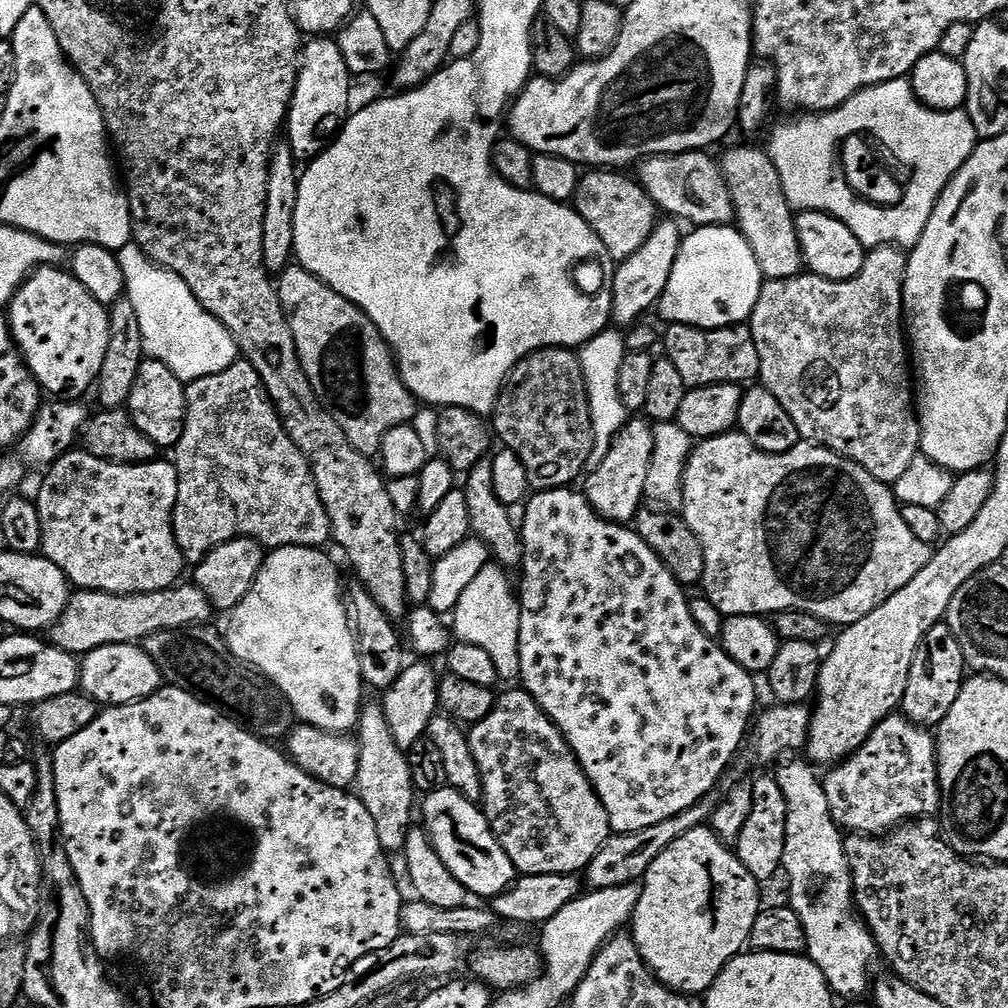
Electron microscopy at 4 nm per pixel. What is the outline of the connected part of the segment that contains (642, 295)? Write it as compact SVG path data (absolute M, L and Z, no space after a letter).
M661 219L654 226L650 238L630 258L619 261L612 273L612 319L611 323L621 330L627 330L641 323L640 316L655 309L670 282L670 270L678 258L682 239L681 225L675 219Z

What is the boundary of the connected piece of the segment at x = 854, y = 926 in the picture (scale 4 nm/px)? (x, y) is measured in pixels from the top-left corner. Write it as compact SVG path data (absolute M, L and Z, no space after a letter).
M796 754L781 759L774 775L786 798L786 846L783 875L788 875L787 903L806 930L808 959L822 970L837 997L860 996L869 991L872 963L878 960L876 940L864 923L852 891L852 871L844 853L845 833L830 814L824 781L807 759Z

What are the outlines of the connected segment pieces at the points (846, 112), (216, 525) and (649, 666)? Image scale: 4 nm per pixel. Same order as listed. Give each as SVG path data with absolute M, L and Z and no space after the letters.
M907 79L891 80L885 84L876 84L872 88L863 88L857 96L851 96L842 107L835 108L833 112L812 114L812 142L814 142L812 150L820 148L820 144L826 146L826 136L828 136L828 154L794 152L794 154L804 154L804 156L771 156L774 166L782 178L782 190L793 209L800 212L826 212L831 216L835 216L853 231L854 237L858 238L858 242L864 244L868 250L883 248L886 244L894 244L898 248L911 250L918 242L918 238L922 238L922 230L926 230L926 222L930 222L930 214L934 210L942 190L952 181L954 174L964 164L964 160L970 158L970 154L976 149L978 143L976 131L970 122L967 111L935 112L933 108L927 108L916 97L911 83Z
M240 358L218 374L191 381L184 393L186 418L182 438L174 449L178 498L172 511L172 529L185 561L198 565L219 544L241 538L257 540L268 550L323 549L324 543L332 540L332 527L312 477L312 468L302 450L294 446L290 434L286 434L280 415L262 386L258 370Z
M575 487L551 488L548 492L536 492L523 505L524 524L520 528L520 540L524 543L524 562L522 571L519 573L520 584L518 580L518 599L520 601L520 675L519 679L524 680L522 684L523 691L529 692L531 696L538 702L538 706L545 714L551 718L558 726L558 730L566 738L566 742L571 746L572 753L578 758L578 762L582 766L582 770L586 774L586 778L594 786L594 790L598 794L598 798L602 802L602 806L608 815L608 821L612 827L613 833L633 832L634 830L646 830L646 826L658 826L658 822L666 822L666 818L674 818L674 814L682 814L682 810L686 810L690 806L694 806L702 799L703 796L709 795L713 791L712 788L720 780L720 775L728 768L728 763L736 756L736 751L740 748L740 743L745 743L746 737L750 732L750 725L754 720L756 708L756 684L753 673L748 672L742 666L738 666L738 662L734 662L734 658L730 658L720 647L719 643L713 637L702 634L702 630L698 630L698 622L694 622L694 614L690 614L690 606L688 605L689 597L684 596L685 589L674 578L674 574L670 574L670 570L666 570L666 566L658 558L658 554L654 554L654 550L650 550L650 546L646 546L646 542L631 527L622 524L612 524L608 520L604 520L588 505L583 491L577 490Z

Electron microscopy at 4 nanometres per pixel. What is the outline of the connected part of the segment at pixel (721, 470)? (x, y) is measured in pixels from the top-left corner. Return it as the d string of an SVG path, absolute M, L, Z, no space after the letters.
M738 430L699 441L693 447L692 453L688 455L682 498L684 499L682 505L684 521L686 526L690 526L690 530L694 530L698 542L702 542L702 558L706 558L702 581L703 595L707 596L710 602L714 602L714 606L718 606L718 610L725 618L729 616L767 617L769 614L785 612L786 609L793 608L802 610L806 614L814 614L830 626L836 626L836 624L847 626L858 622L858 618L866 618L870 610L874 610L879 604L886 602L886 598L902 590L902 586L906 586L906 582L910 582L910 578L914 578L914 574L918 574L918 570L922 570L922 566L930 562L933 553L933 549L927 544L918 542L918 538L914 538L914 533L906 527L906 522L902 522L901 505L896 499L895 491L889 485L878 482L878 478L862 470L862 466L858 466L853 460L839 456L837 452L831 452L829 448L822 448L819 444L801 442L782 454L770 454L758 450L758 446L754 446L754 442L750 442L750 438L746 438Z

